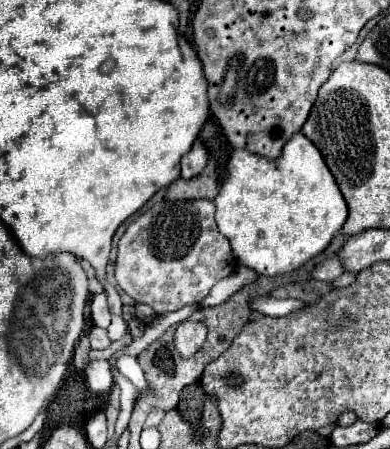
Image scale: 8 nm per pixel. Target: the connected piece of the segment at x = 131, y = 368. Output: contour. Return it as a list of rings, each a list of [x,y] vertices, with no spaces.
[[[123,355],[118,359],[116,367],[123,377],[127,377],[137,387],[137,391],[143,391],[147,383],[143,379],[143,369],[139,367],[136,357]]]

